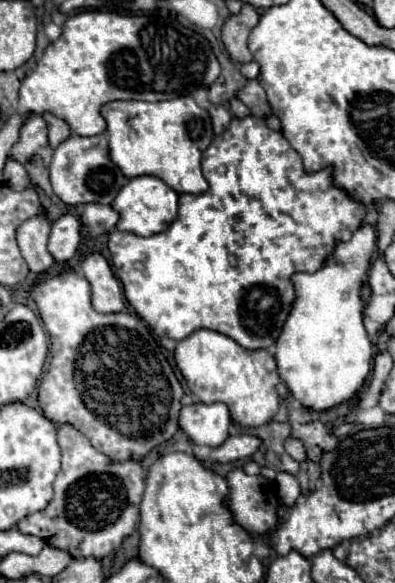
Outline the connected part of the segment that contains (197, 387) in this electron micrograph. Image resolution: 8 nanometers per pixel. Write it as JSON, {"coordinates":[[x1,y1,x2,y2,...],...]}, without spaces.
{"coordinates":[[199,329,177,343,175,363,187,387,193,395,199,397,201,403,225,403,233,421,245,429,271,423,275,413,279,411,279,395,275,387,281,383,281,379,277,375,275,359,267,349,251,351,223,333]]}

